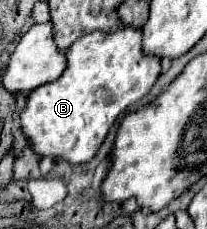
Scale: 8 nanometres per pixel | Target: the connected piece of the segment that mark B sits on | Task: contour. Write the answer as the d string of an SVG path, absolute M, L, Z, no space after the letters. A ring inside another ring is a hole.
M119 27L115 33L101 33L101 31L87 33L65 51L65 57L67 57L67 67L63 75L57 81L37 87L35 91L29 93L27 105L21 111L21 131L39 157L51 157L55 161L63 159L71 165L79 165L91 161L91 157L99 151L115 119L123 111L127 111L127 107L131 107L151 91L151 87L159 77L161 61L143 55L141 29L133 27Z

